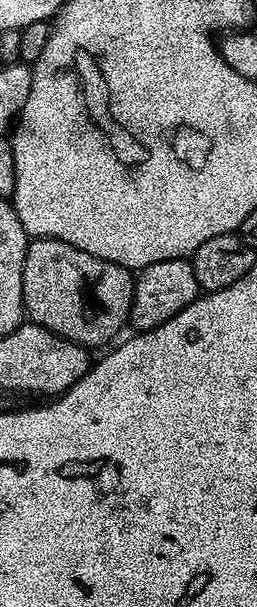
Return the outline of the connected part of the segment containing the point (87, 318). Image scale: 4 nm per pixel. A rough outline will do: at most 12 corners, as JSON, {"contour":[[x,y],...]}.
{"contour":[[49,237],[22,267],[31,324],[85,347],[129,324],[134,273]]}

